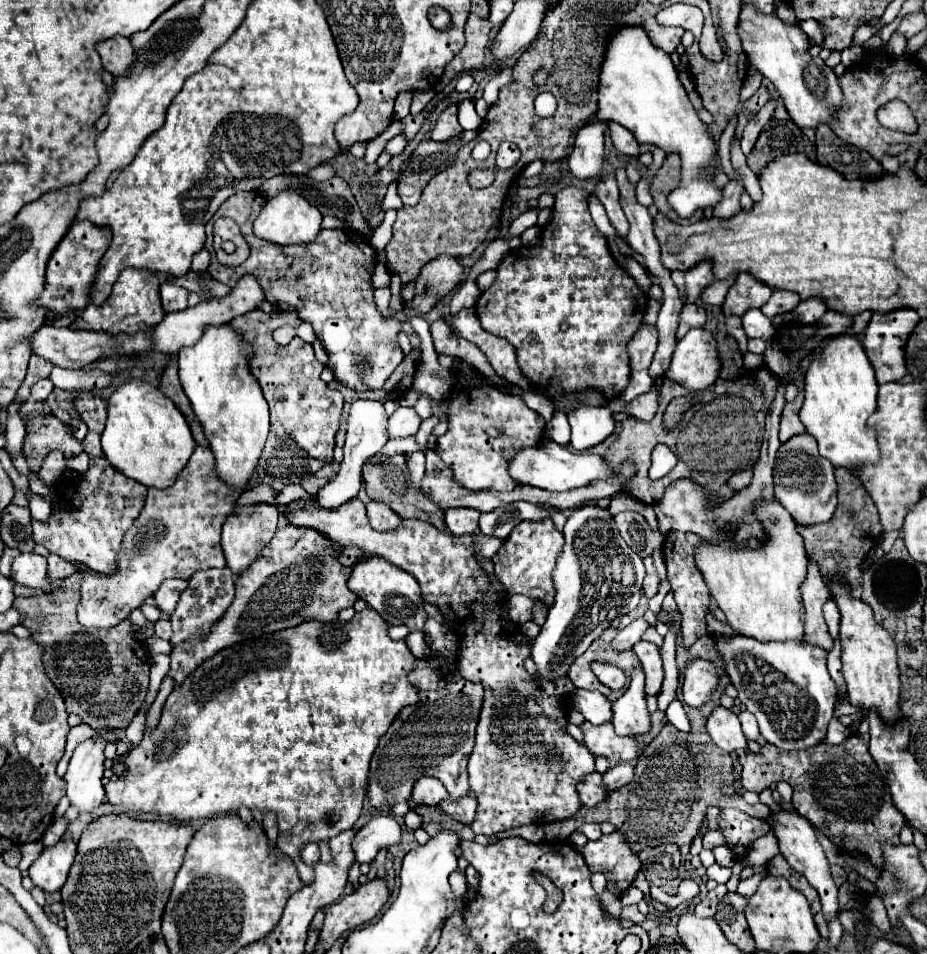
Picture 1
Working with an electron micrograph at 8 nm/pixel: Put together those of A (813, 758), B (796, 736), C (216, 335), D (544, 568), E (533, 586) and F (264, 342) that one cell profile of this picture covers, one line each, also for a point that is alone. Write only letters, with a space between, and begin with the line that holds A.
A
B
C
D E
F

